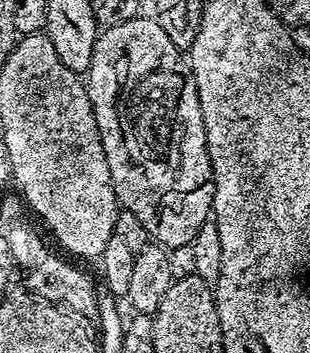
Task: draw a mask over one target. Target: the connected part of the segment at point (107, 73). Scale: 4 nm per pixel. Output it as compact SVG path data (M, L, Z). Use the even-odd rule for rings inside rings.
M139 17L132 21L124 21L115 27L105 28L99 34L94 50L93 63L85 76L84 82L90 104L94 106L96 125L104 145L104 157L108 161L108 169L112 177L114 192L118 198L119 208L137 217L143 223L144 229L148 229L150 238L155 244L166 249L191 246L196 233L200 233L200 229L211 218L214 210L214 169L210 160L204 113L201 109L200 93L196 87L196 77L194 76L194 70L190 68L190 60L184 54L183 48L174 44L172 37L168 37L168 33L160 26L157 18L145 19L145 17Z

